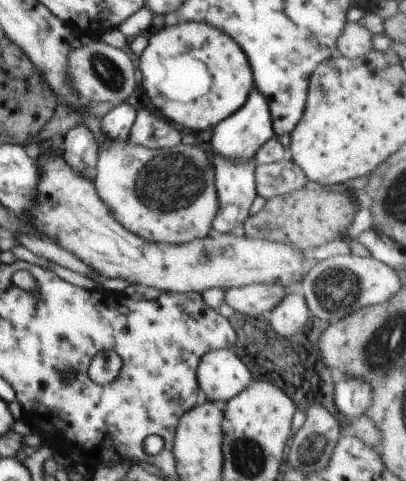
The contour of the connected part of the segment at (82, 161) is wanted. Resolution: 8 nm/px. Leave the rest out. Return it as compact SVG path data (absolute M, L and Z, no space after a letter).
M81 125L70 129L63 137L62 156L82 176L94 181L97 175L98 151L100 145L92 130Z

